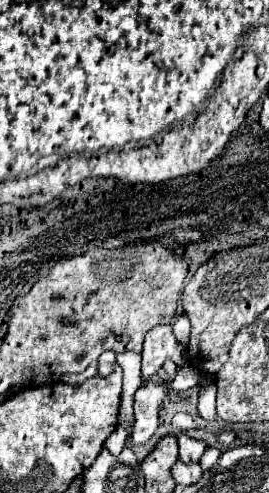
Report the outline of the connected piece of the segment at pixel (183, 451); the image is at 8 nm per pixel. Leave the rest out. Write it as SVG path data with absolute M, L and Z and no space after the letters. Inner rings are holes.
M181 434L177 440L179 440L179 460L185 464L197 464L201 460L207 444L201 440L189 438L185 434Z

